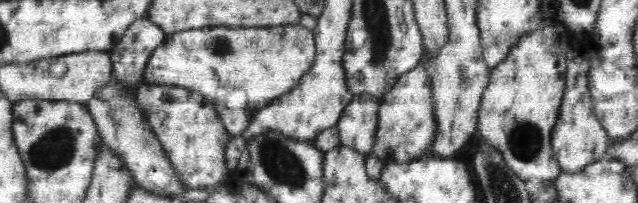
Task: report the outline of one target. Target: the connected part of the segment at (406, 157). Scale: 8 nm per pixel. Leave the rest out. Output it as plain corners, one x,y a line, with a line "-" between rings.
423,64
401,74
388,94
381,98
373,152
384,163
404,164
426,157
436,140
432,76

